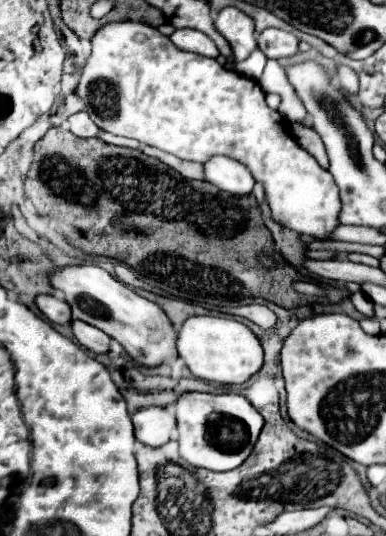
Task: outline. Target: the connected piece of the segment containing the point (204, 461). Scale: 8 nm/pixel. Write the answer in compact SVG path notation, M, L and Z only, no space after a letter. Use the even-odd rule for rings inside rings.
M188 392L176 402L180 458L196 468L214 472L238 468L252 452L264 418L242 394L206 394Z

